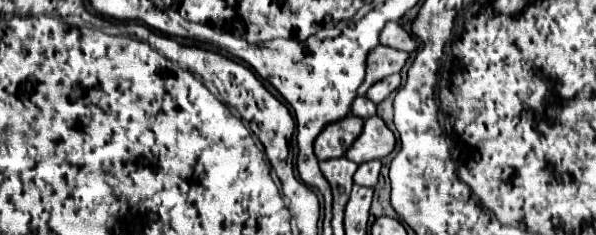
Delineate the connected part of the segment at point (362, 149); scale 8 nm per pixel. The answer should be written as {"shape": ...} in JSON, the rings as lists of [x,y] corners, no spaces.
{"shape":[[[371,116],[365,120],[363,132],[347,150],[345,156],[357,164],[363,164],[369,160],[385,158],[393,148],[395,148],[393,132],[385,126],[385,122],[379,116]]]}

